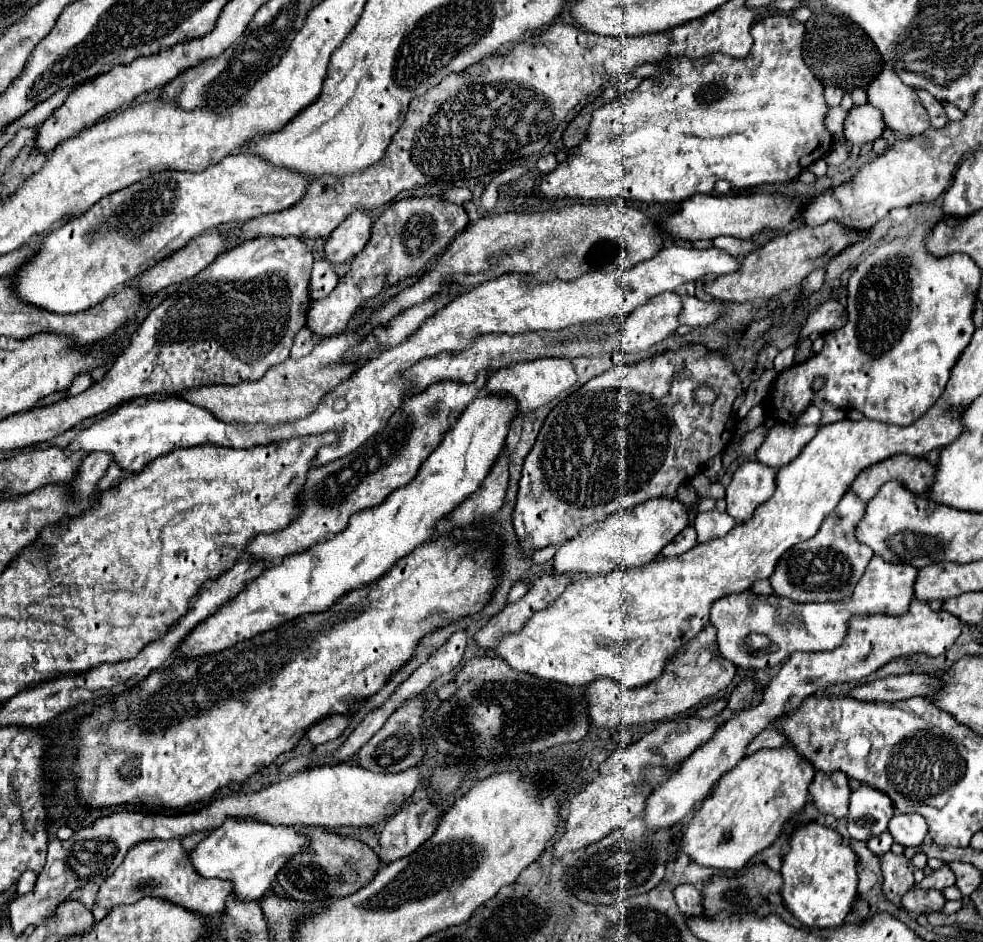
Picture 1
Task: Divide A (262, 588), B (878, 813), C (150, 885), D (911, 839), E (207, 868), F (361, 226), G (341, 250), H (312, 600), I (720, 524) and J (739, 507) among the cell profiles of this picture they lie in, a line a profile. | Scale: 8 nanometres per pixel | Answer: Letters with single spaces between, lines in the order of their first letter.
A H
B
C
D
E
F G
I
J

